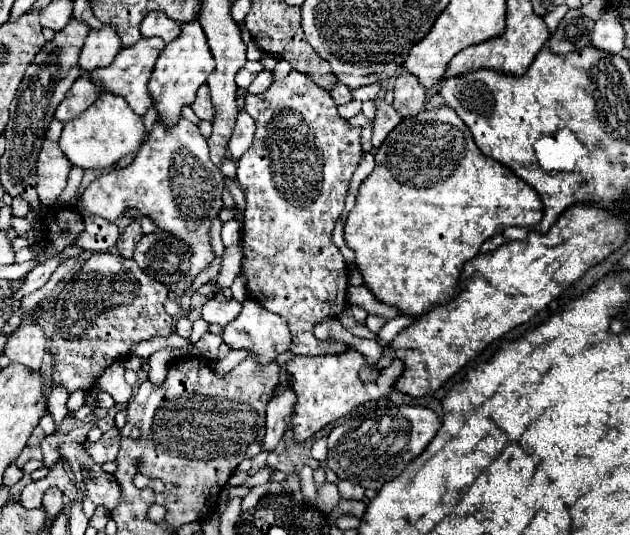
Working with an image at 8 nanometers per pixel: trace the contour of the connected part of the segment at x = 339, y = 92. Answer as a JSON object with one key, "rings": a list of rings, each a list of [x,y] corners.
{"rings":[[[338,82],[330,92],[330,95],[332,96],[336,106],[339,106],[340,104],[348,103],[353,100],[351,91],[352,90],[349,89],[348,86]]]}

